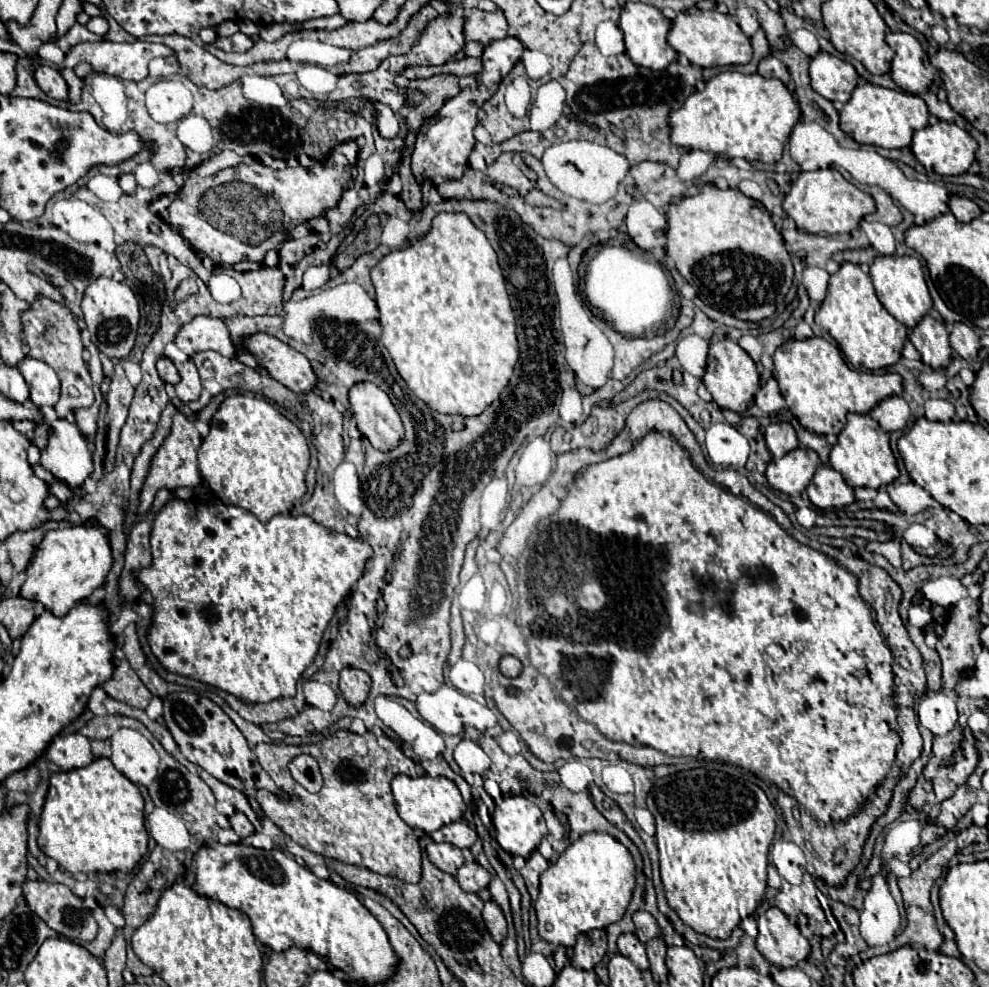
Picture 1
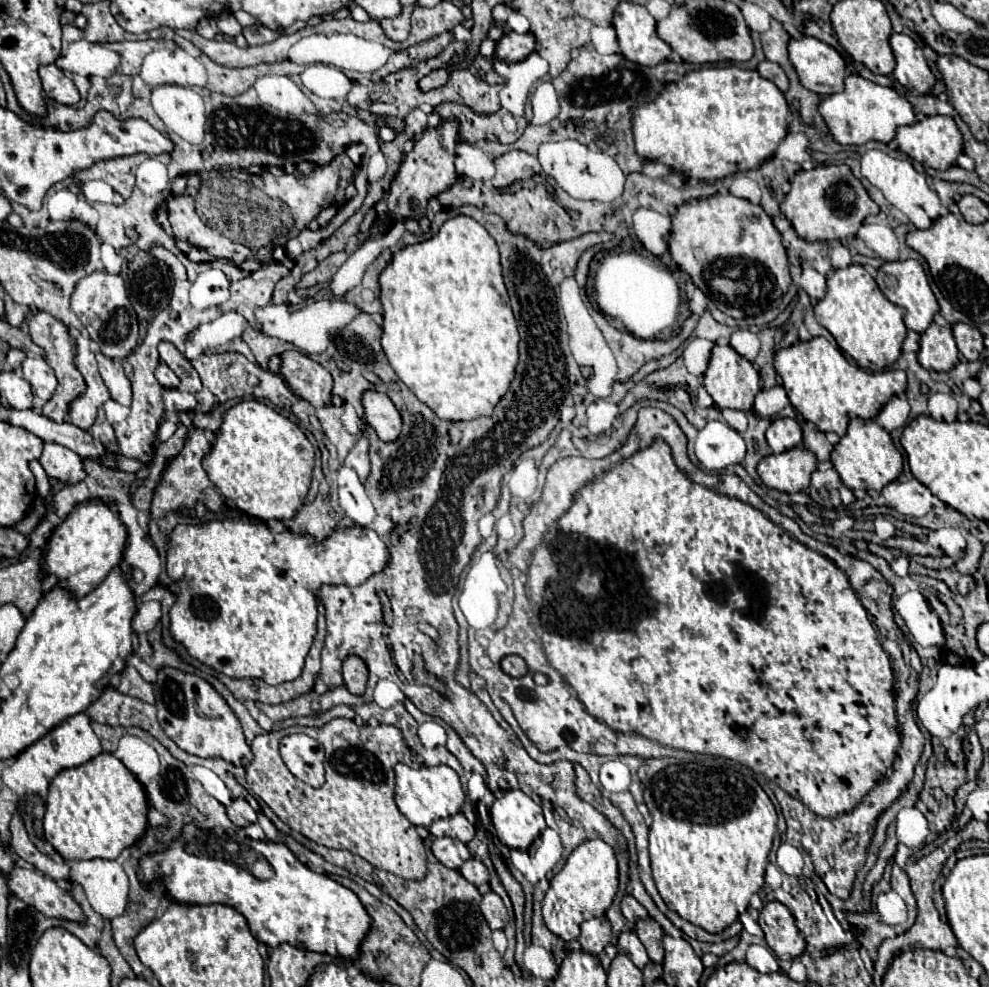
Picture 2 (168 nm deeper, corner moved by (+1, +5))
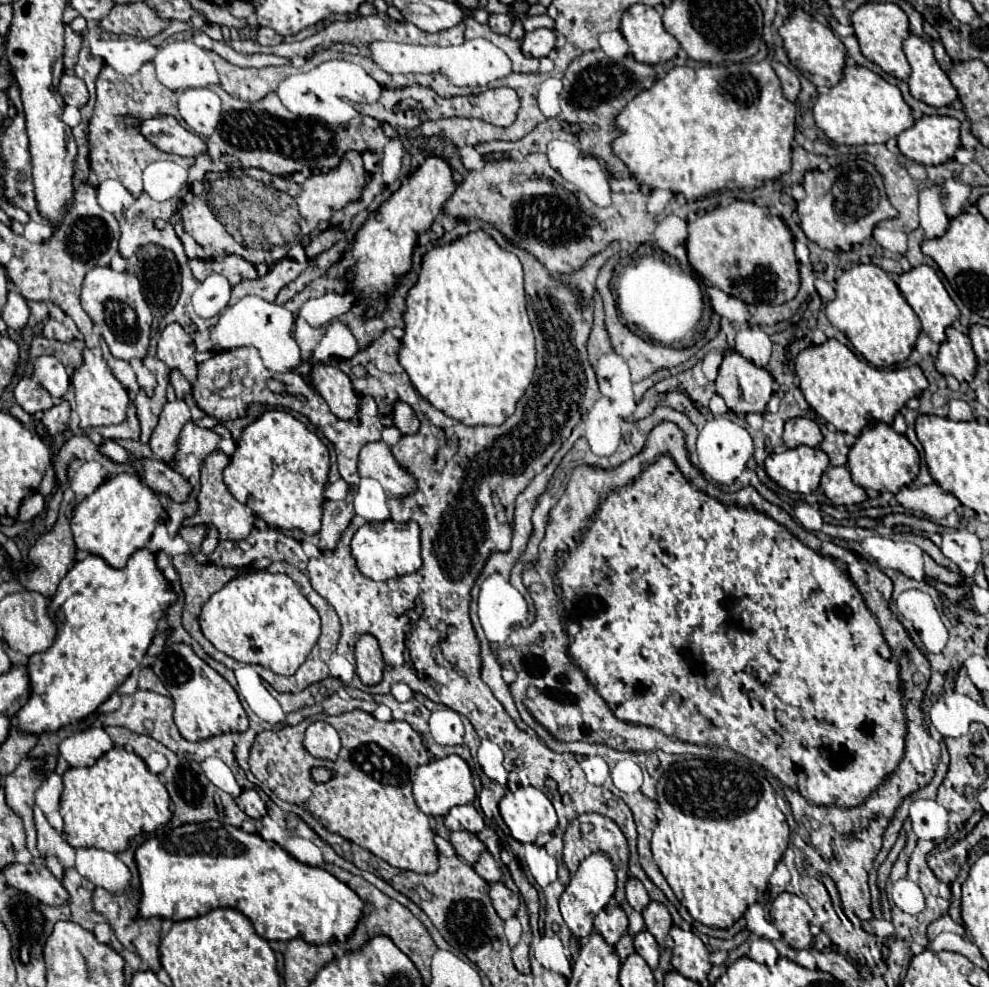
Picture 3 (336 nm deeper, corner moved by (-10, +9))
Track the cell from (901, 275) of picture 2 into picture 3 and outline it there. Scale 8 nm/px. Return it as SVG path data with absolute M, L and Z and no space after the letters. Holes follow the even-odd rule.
M917 265L917 267L897 275L895 281L897 281L897 287L899 287L901 295L905 297L905 301L913 307L913 311L921 319L923 333L927 333L935 343L945 341L945 329L959 317L959 309L953 303L953 299L949 297L949 293L945 291L945 285L941 283L939 275L929 265Z

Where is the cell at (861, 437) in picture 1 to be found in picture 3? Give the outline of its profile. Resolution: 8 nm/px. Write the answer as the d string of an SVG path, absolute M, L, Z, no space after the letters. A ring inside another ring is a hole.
M869 423L863 427L861 435L857 437L855 445L849 451L847 467L851 471L853 483L857 483L863 489L875 489L875 491L891 491L897 493L901 487L909 485L917 473L919 473L919 453L909 443L909 439L901 433L897 433L887 423Z

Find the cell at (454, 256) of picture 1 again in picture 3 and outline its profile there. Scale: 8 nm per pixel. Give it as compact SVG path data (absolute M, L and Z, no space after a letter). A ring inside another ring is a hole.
M483 229L461 235L459 239L447 243L447 245L439 245L433 247L431 251L427 251L423 255L423 263L421 263L421 273L417 277L417 283L409 289L407 297L405 297L405 313L403 313L403 323L405 323L405 335L401 339L401 349L399 349L399 361L403 365L403 369L407 371L413 387L439 411L443 411L445 415L465 423L465 425L501 425L509 415L513 415L517 401L521 399L521 395L525 393L525 389L529 387L531 379L533 379L533 371L535 371L535 337L533 337L533 329L527 317L527 309L525 309L525 291L523 291L523 267L517 259L515 253L505 251L499 247L499 243L485 233Z

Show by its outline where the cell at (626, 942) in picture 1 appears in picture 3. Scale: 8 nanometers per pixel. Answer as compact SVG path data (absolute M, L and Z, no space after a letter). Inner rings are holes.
M639 931L633 939L633 945L635 945L635 951L647 961L647 965L651 969L657 969L657 961L659 961L659 945L655 941L655 937L649 933L649 931Z

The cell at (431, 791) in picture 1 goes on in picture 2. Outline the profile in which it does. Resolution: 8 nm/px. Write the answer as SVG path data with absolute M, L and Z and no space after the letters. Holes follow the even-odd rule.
M396 765L396 805L406 815L406 819L414 825L430 827L432 821L456 815L464 805L464 791L460 785L460 779L454 769L448 765L436 765L420 769L412 769L408 765Z

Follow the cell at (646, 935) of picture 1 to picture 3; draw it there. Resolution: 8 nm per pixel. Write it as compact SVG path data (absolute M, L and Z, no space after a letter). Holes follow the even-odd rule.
M631 877L627 881L627 901L635 911L643 911L651 901L645 887L643 887L643 883L639 879L635 879L635 877Z

